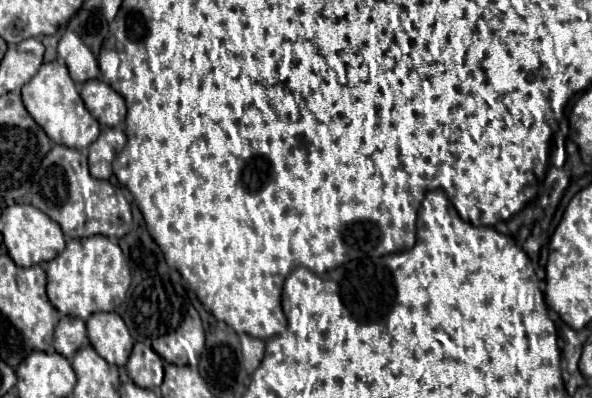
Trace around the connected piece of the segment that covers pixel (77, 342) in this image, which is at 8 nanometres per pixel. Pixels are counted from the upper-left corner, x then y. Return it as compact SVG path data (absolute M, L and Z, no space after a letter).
M63 316L59 324L55 326L55 350L67 358L71 358L79 348L89 346L87 338L87 328L81 318L73 316Z

